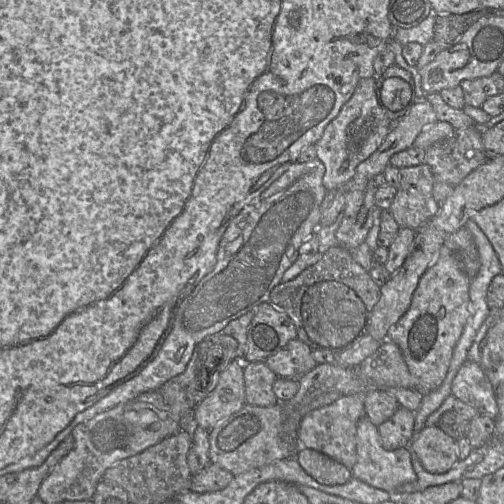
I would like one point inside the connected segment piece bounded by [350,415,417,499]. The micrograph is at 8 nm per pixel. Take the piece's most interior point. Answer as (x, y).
(388, 470)

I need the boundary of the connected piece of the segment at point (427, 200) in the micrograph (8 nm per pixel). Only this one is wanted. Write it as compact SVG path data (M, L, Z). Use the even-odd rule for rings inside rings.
M426 164L399 169L399 188L388 211L399 228L414 231L428 222L440 211L433 197L435 179Z

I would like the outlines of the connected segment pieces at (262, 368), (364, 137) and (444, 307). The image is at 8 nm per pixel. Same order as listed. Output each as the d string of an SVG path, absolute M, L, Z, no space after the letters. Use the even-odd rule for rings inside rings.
M246 362L244 364L246 402L261 407L276 405L279 401L273 391L273 384L277 377L265 362Z
M375 76L362 79L356 86L351 98L341 107L338 115L326 126L322 137L315 143L317 158L325 167L323 185L328 192L340 189L354 177L357 166L378 149L395 123L387 117L379 106L375 86Z
M442 245L435 261L420 278L409 309L388 330L386 340L392 341L400 348L410 373L418 379L418 391L424 396L437 389L447 374L453 350L471 314L470 282L458 256Z

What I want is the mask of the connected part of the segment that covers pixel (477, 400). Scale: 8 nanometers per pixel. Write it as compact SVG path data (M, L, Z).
M466 360L455 376L452 395L476 408L479 414L496 419L498 405L492 385L483 369L476 362Z

